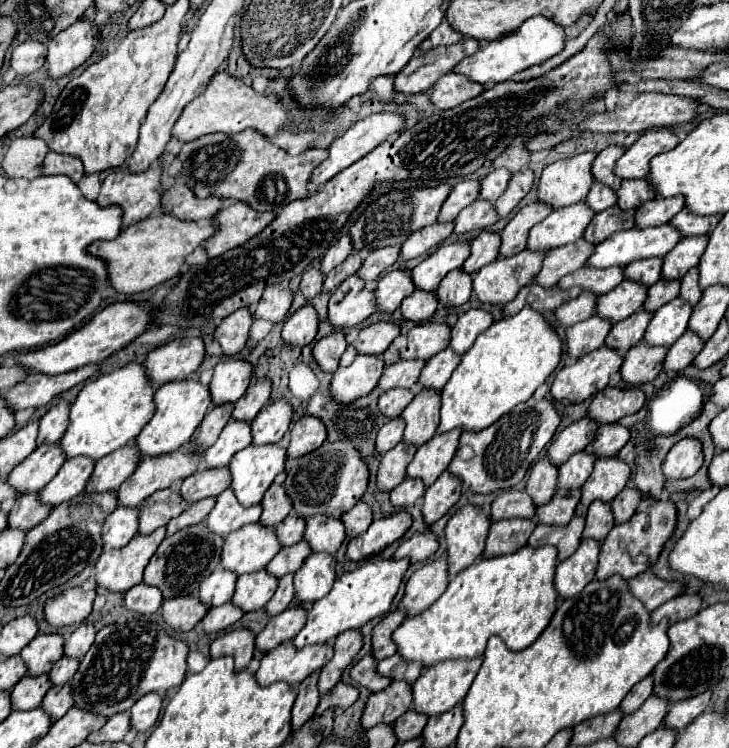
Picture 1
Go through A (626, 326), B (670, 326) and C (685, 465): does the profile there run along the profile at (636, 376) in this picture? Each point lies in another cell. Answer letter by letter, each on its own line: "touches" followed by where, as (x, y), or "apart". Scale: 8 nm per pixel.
A: touches (633, 346)
B: touches (653, 345)
C: apart

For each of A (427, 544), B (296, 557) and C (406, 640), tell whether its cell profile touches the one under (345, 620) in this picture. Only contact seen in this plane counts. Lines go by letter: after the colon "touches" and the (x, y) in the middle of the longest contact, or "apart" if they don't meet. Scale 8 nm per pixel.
A: touches (402, 558)
B: apart
C: apart

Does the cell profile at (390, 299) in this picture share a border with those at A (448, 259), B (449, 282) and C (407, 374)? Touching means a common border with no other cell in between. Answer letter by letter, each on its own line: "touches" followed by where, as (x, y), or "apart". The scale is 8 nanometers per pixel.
A: touches (411, 281)
B: apart
C: apart

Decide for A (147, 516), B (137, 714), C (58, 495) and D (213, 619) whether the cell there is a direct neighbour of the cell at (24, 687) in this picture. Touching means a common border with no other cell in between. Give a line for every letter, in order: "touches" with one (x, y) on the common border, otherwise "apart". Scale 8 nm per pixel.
A: apart
B: apart
C: apart
D: apart

